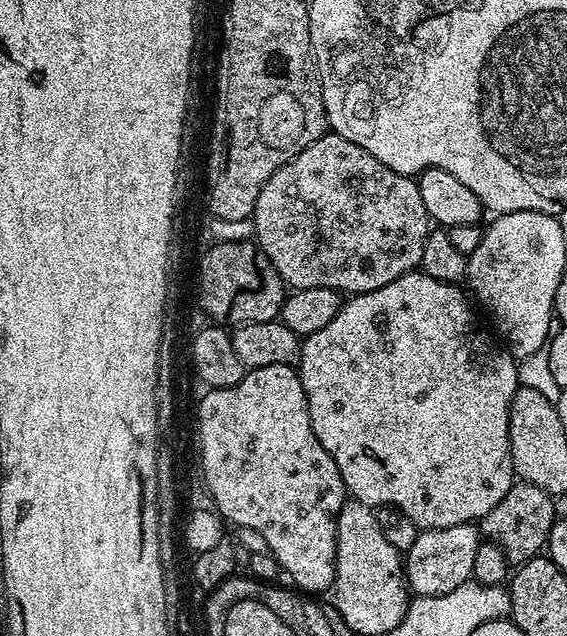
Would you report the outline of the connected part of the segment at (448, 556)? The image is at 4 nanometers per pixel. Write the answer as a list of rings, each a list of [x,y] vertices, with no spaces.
[[[458,524],[454,528],[441,530],[420,530],[404,558],[404,577],[408,579],[409,591],[422,598],[454,592],[454,588],[473,577],[474,558],[481,543],[482,535],[472,524]]]

